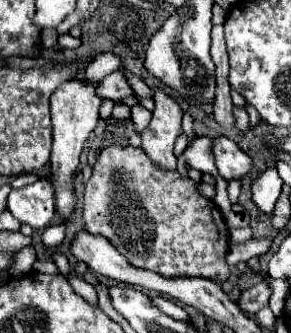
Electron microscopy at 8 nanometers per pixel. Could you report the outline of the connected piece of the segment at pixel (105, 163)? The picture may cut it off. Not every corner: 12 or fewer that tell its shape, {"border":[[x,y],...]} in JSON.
{"border":[[104,147],[84,223],[138,269],[226,283],[228,227],[192,179]]}

